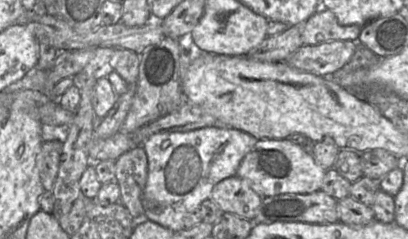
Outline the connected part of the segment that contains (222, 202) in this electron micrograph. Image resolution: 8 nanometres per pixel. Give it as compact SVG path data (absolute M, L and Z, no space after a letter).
M228 177L216 184L211 199L225 213L232 213L247 220L254 220L262 202L247 181L240 177Z

